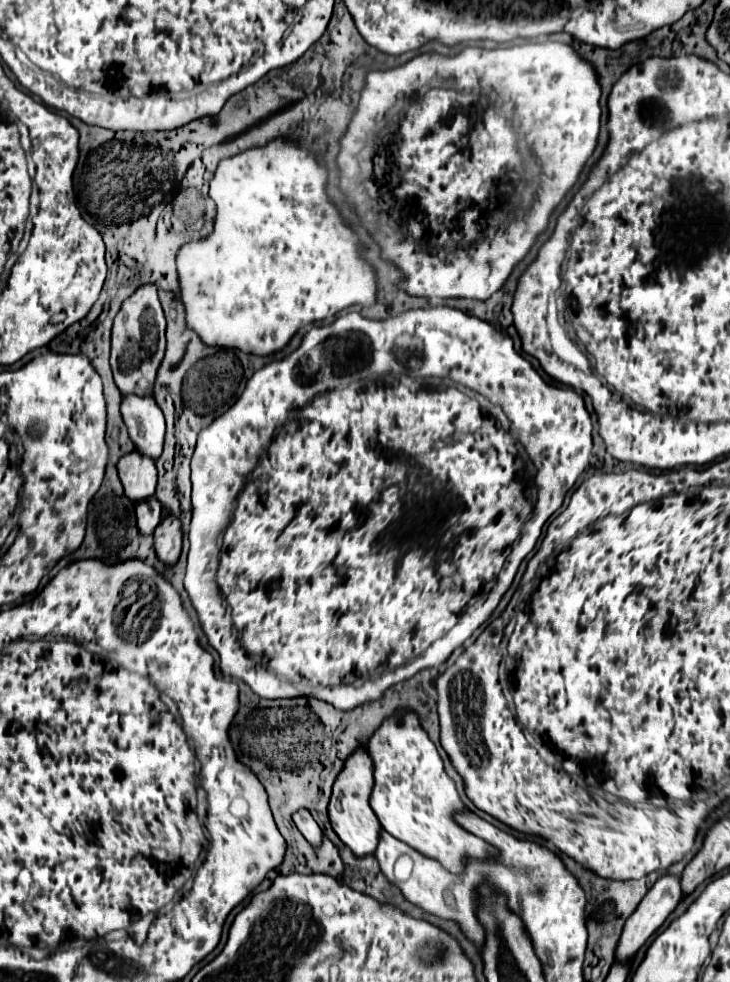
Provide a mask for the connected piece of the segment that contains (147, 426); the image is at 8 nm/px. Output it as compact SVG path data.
M123 397L123 421L129 437L143 457L157 461L163 453L165 419L153 397Z

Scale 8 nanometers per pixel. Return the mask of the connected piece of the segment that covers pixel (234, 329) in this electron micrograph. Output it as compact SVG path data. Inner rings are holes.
M265 145L263 149L243 151L219 163L215 177L211 181L211 189L209 189L211 199L217 203L217 219L215 219L213 233L201 241L187 243L177 253L177 271L179 271L179 283L181 283L181 297L187 311L187 325L195 329L195 333L199 333L203 343L219 345L219 347L237 347L245 353L255 353L255 355L269 355L283 349L301 327L313 321L335 315L341 309L355 303L361 303L361 305L375 303L375 273L371 267L367 267L359 259L357 239L351 233L351 229L347 229L343 223L339 225L339 215L325 195L325 183L327 183L327 169L321 167L317 159L311 157L311 153L303 153L299 145Z

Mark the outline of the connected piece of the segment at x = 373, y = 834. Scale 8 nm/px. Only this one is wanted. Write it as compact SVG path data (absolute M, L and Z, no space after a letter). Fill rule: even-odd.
M359 749L353 757L347 759L345 769L337 777L333 785L333 795L329 803L329 819L333 831L339 835L339 839L353 851L357 859L369 857L375 853L379 845L379 835L381 835L381 825L379 819L375 817L371 805L369 805L369 795L373 789L373 773L371 773L371 759L367 757L365 749Z

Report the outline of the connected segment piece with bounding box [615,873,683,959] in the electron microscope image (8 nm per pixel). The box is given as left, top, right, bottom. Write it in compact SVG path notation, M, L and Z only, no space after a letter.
M663 873L651 887L647 897L643 897L635 913L625 923L623 935L615 951L617 959L633 957L637 949L663 925L669 913L677 907L677 903L683 897L679 879L679 875Z

